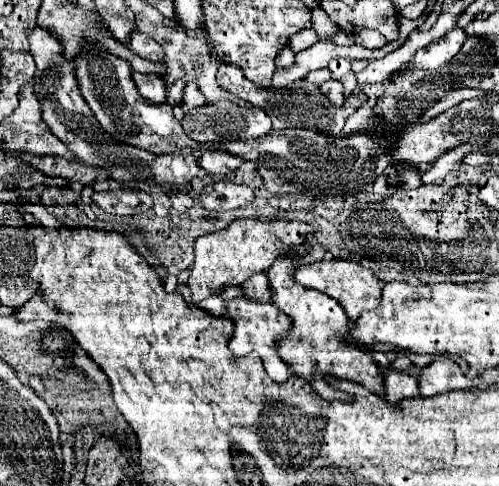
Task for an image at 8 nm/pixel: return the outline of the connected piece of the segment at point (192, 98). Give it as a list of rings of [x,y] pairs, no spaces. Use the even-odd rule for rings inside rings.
[[[187,84],[183,104],[205,104],[205,100],[207,100],[207,98],[205,98],[205,96],[199,92],[197,84]]]

